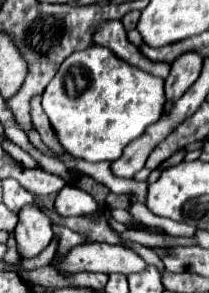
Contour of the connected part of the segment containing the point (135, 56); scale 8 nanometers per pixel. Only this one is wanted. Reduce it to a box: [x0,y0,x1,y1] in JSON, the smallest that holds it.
[93,20,169,80]

